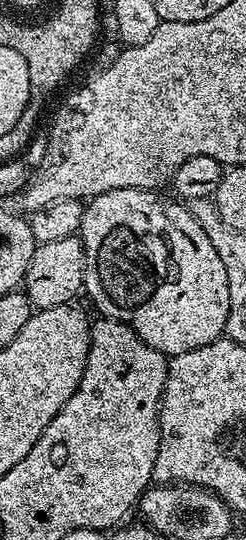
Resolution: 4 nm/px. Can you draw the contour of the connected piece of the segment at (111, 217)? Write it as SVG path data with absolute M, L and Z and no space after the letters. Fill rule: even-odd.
M125 188L124 190L108 190L104 194L93 197L82 209L82 231L80 239L86 251L86 283L85 295L90 295L90 300L99 308L103 317L118 320L121 324L129 324L148 346L160 350L167 358L179 356L188 350L196 350L200 346L208 346L214 340L219 339L225 333L225 323L228 322L229 312L229 280L225 274L225 266L220 260L216 247L212 246L211 239L204 232L196 217L190 213L189 207L177 199L169 200L168 197L158 197L157 191L149 188Z

